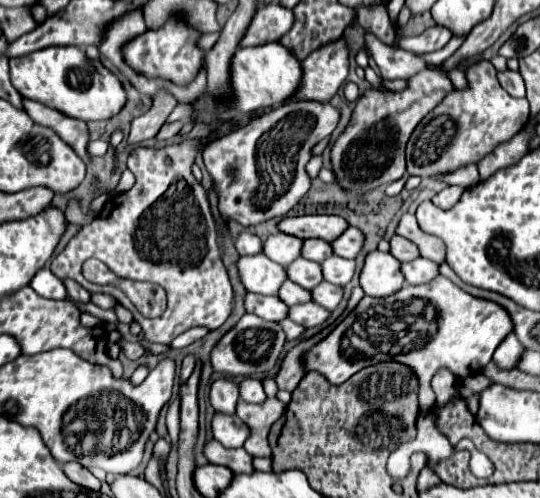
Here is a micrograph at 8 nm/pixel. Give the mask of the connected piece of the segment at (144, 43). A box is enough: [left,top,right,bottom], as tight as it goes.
[125,20,205,86]

